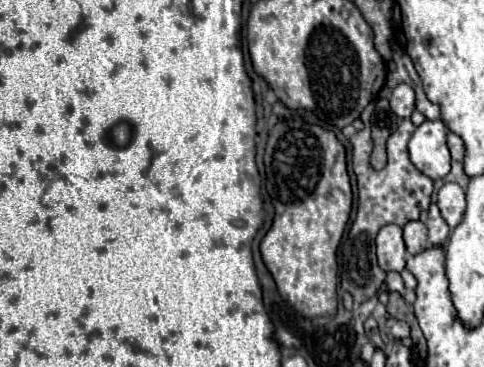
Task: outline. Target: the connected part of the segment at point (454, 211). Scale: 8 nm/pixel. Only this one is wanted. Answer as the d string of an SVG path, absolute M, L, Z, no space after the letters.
M444 183L444 187L438 191L436 203L450 227L458 227L458 223L462 223L462 215L466 211L466 195L458 183Z

